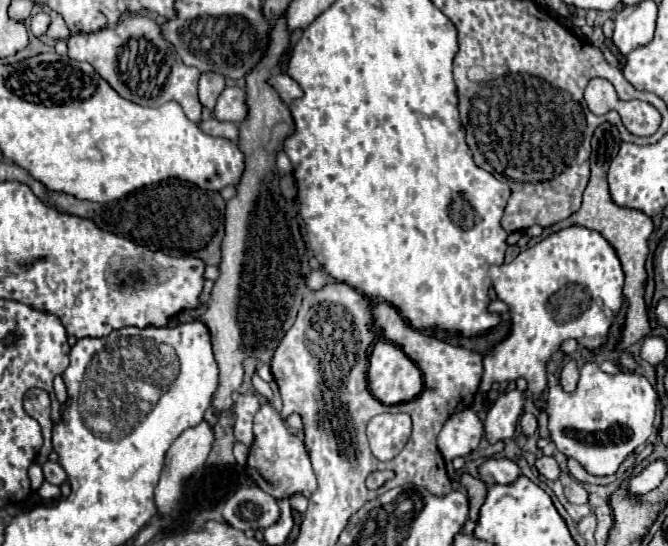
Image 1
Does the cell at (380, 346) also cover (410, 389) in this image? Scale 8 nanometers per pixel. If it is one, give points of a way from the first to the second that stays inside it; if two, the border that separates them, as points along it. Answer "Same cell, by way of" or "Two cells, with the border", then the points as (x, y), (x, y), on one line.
Same cell, by way of (406, 369), (404, 378)

